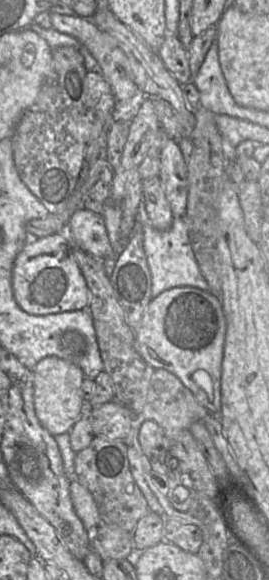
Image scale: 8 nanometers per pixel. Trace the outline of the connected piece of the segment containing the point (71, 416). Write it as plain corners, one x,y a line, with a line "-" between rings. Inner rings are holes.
47,356
34,369
34,409
39,422
52,436
68,433
82,412
84,401
81,397
82,369
64,359

